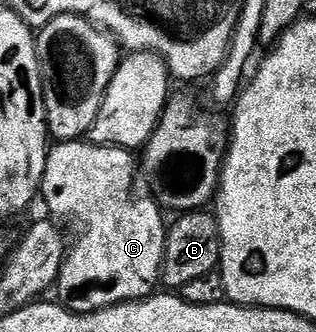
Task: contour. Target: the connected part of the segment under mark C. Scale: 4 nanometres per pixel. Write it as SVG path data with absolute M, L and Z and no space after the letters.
M60 141L55 144L48 152L48 160L46 161L46 173L44 180L40 186L40 195L42 203L48 206L47 214L55 217L57 220L73 219L80 226L81 235L77 237L76 244L67 248L64 256L64 264L60 270L60 276L56 278L55 294L58 296L59 302L67 307L69 311L76 311L80 315L89 315L92 311L101 311L107 307L113 307L119 303L131 303L134 299L146 299L149 295L157 290L158 284L162 279L164 269L164 246L168 240L168 227L164 223L165 212L159 203L151 194L142 192L136 188L136 175L138 179L138 159L136 159L131 150L127 147L100 147L91 141Z

